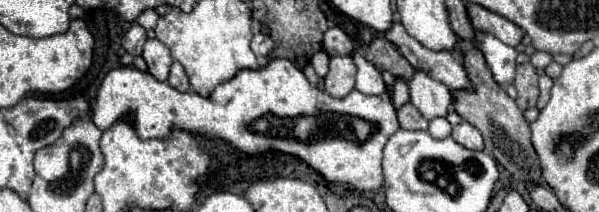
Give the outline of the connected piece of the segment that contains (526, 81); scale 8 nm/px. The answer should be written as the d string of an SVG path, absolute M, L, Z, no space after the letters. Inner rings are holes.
M531 63L525 65L517 65L517 73L515 73L515 81L513 81L515 89L517 89L517 105L519 109L527 109L527 107L535 107L537 97L539 97L539 89L537 89L537 71Z

